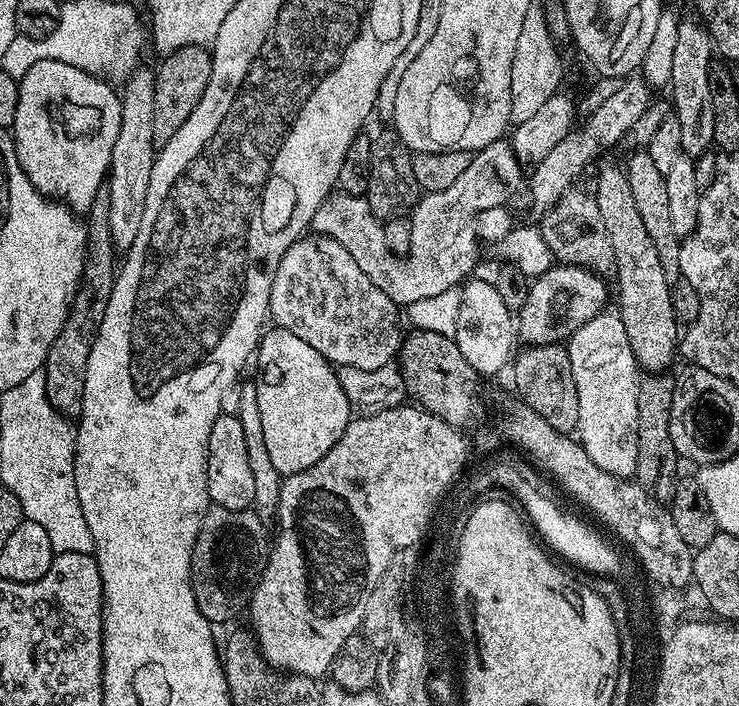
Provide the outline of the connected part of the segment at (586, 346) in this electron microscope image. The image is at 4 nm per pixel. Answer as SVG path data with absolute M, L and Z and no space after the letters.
M612 310L599 312L594 318L590 318L590 322L583 324L573 336L568 337L566 347L570 358L570 370L574 370L574 386L578 390L578 426L576 432L580 445L586 450L586 454L590 454L590 458L594 458L594 462L598 462L598 466L602 466L602 470L621 478L635 477L636 459L638 458L638 386L642 372L634 358L634 350L630 350L630 338L626 338L626 326L622 326L622 318Z

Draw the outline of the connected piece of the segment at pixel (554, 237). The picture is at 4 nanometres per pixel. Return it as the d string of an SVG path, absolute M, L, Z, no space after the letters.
M573 186L550 206L548 211L539 217L538 227L542 238L546 238L546 246L550 246L553 257L562 264L576 264L605 278L616 271L614 246L610 242L610 234L598 211L598 202L591 191L581 186Z

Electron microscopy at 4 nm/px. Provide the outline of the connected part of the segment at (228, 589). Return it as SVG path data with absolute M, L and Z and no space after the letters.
M212 504L204 512L192 551L192 589L196 595L198 610L202 610L209 624L219 626L247 609L252 599L252 591L263 576L270 557L270 532L268 536L264 519L255 510L226 510L217 504Z

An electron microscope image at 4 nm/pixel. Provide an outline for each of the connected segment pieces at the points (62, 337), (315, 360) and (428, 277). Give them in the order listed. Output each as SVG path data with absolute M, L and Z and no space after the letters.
M102 187L94 194L94 202L86 214L88 229L88 247L84 258L84 272L80 275L80 284L72 294L68 306L68 317L50 346L42 369L46 378L48 397L52 399L56 411L69 417L75 417L80 410L86 382L86 362L90 362L90 350L98 338L102 318L106 318L106 306L110 306L110 294L114 290L118 271L118 249L110 234L110 190Z
M269 327L260 338L254 364L260 367L254 383L266 450L281 477L293 476L314 466L342 438L350 419L348 399L336 377L336 368L290 330Z
M506 138L495 140L480 152L473 153L468 166L465 169L465 179L458 179L445 190L427 192L421 195L412 210L411 215L411 250L406 256L396 256L384 237L384 224L381 217L376 216L370 210L370 202L367 195L355 196L349 192L333 191L332 195L325 198L322 206L314 214L310 228L313 233L321 236L330 236L337 240L346 250L350 250L350 256L354 262L358 262L366 278L382 290L382 294L396 303L397 306L407 306L418 302L418 298L428 298L431 295L442 294L443 291L457 287L463 283L478 260L478 242L482 230L481 217L488 209L501 208L507 205L518 186L522 182L521 161L512 153L511 141Z

